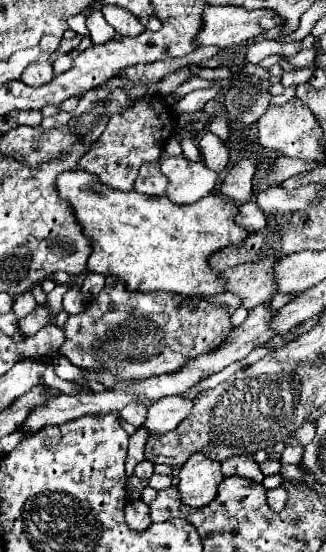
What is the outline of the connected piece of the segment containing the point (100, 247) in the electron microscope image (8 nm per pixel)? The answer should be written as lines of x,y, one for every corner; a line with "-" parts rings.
83,170
61,172
55,184
59,196
69,202
83,234
91,240
93,252
87,258
87,272
121,278
129,290
167,290
185,296
225,292
219,274
209,270
207,256
223,246
239,246
251,234
233,220
237,204
231,204
219,194
209,194
195,204
179,206
167,196
157,198
135,190
113,190
99,176

